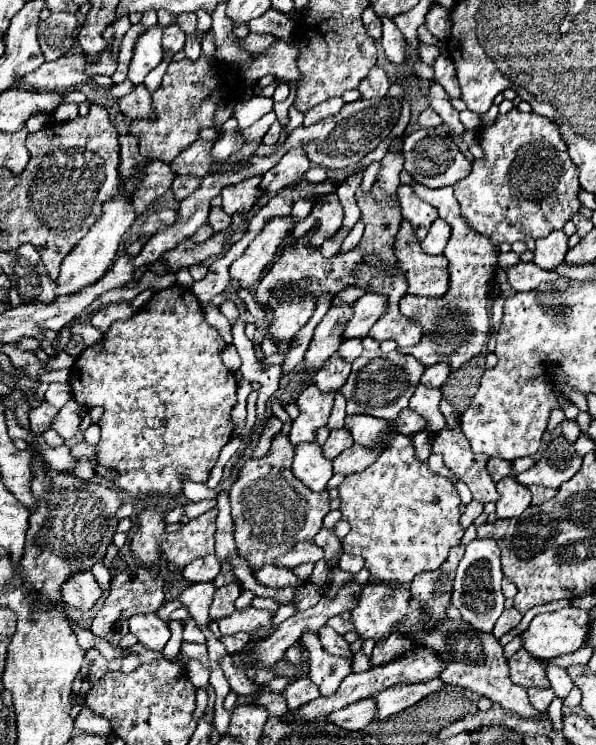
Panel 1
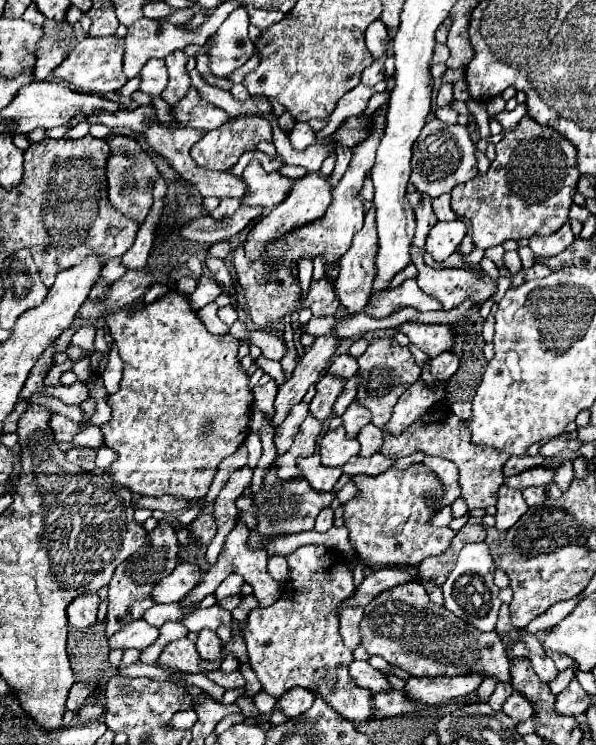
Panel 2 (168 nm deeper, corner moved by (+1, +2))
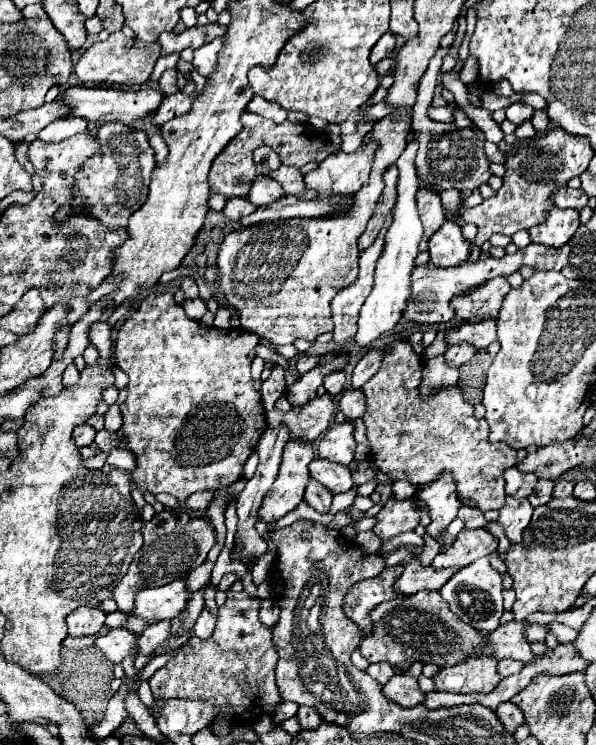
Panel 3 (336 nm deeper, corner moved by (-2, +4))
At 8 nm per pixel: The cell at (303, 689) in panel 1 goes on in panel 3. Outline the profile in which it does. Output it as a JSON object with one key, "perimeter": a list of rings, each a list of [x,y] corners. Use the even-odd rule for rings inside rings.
{"perimeter":[[[299,707],[297,711],[297,719],[301,723],[301,729],[317,729],[317,725],[321,725],[321,717],[317,717],[317,711],[315,709],[309,709],[309,707]]]}

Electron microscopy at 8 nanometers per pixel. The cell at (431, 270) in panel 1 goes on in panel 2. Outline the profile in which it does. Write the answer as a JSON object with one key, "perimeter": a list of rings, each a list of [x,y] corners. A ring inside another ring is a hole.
{"perimeter":[[[416,245],[410,247],[410,255],[418,269],[418,287],[438,299],[442,309],[454,309],[458,303],[462,303],[462,299],[470,299],[470,295],[474,295],[478,303],[484,303],[496,293],[496,285],[488,275],[480,279],[468,269],[434,269],[424,263],[424,249]]]}

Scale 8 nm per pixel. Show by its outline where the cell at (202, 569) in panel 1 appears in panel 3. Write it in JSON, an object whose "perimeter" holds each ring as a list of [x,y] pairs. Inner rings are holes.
{"perimeter":[[[185,579],[171,581],[169,585],[155,589],[141,589],[135,597],[135,605],[129,611],[133,617],[143,617],[149,625],[163,619],[175,619],[187,603],[187,585]]]}

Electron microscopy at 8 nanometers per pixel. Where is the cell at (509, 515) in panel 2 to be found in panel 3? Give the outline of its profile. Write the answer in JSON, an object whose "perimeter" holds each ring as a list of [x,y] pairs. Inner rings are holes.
{"perimeter":[[[507,497],[507,503],[499,509],[499,525],[503,527],[505,535],[509,537],[511,543],[519,543],[519,545],[527,545],[523,541],[523,531],[529,525],[533,515],[533,507],[527,499],[515,499],[515,497]]]}

